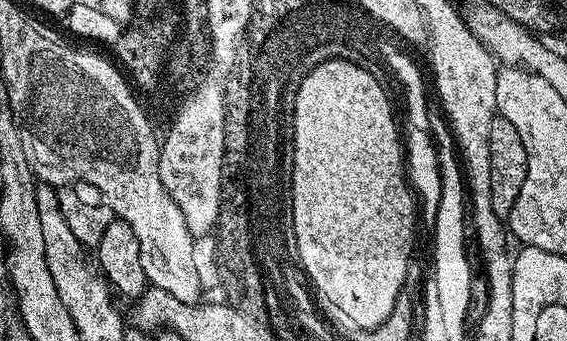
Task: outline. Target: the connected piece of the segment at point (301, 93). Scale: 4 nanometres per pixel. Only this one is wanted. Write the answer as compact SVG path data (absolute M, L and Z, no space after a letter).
M328 60L314 66L304 75L304 80L297 90L294 125L294 146L292 147L298 158L298 164L290 172L294 190L294 224L300 232L300 253L304 258L304 265L315 278L318 291L324 292L328 304L332 304L342 314L351 317L359 323L380 324L390 315L394 306L393 292L397 290L399 281L404 278L404 267L410 263L408 256L414 249L414 237L418 227L418 201L412 191L411 183L406 175L406 156L402 151L402 136L396 133L396 120L392 117L392 104L384 93L384 88L363 68L360 62L346 60Z

